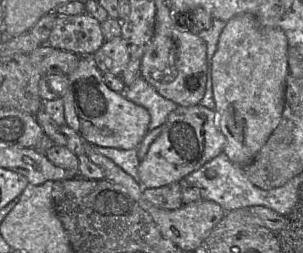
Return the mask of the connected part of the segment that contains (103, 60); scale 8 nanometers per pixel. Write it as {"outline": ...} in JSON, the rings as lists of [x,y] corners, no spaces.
{"outline":[[[122,36],[105,41],[93,55],[93,59],[102,73],[120,76],[131,57],[127,43]]]}

